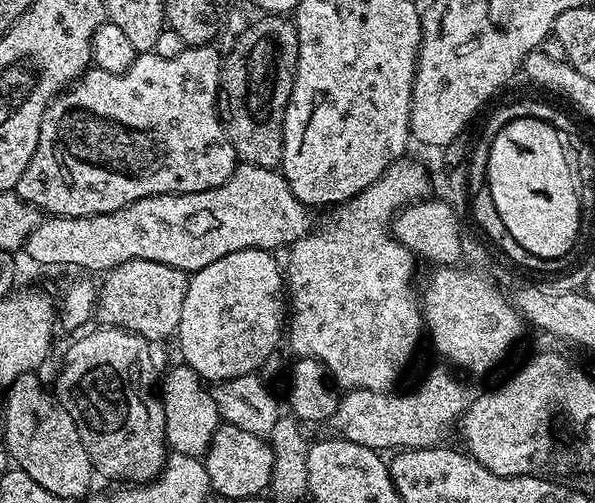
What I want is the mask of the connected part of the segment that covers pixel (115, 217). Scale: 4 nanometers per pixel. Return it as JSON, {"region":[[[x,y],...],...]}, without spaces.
{"region":[[[239,162],[232,177],[224,181],[216,189],[208,189],[200,193],[180,193],[179,195],[153,195],[144,197],[124,209],[116,209],[103,215],[88,217],[46,217],[28,233],[24,244],[24,252],[34,263],[43,263],[46,267],[62,267],[67,263],[70,267],[83,267],[83,272],[102,271],[109,273],[129,259],[144,261],[160,261],[160,265],[172,265],[176,269],[193,273],[204,269],[204,265],[212,265],[212,261],[220,261],[220,257],[228,257],[228,253],[236,253],[240,249],[256,249],[277,252],[277,247],[289,248],[290,244],[304,237],[312,229],[311,212],[288,189],[288,181],[281,170],[273,167],[257,167]]]}

